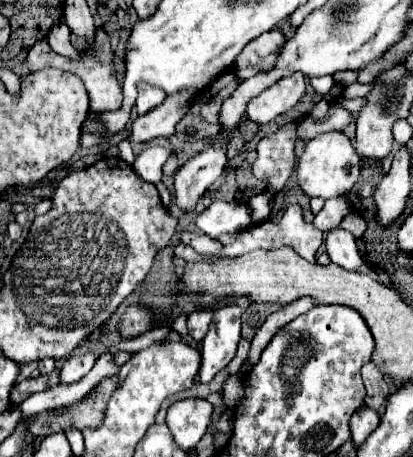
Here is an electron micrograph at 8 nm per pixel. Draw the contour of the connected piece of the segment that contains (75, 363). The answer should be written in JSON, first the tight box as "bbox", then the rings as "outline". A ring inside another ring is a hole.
{"bbox":[60,353,96,385],"outline":[[[78,353],[78,355],[72,355],[64,361],[64,367],[62,367],[62,375],[60,375],[60,383],[62,385],[70,385],[70,383],[76,383],[80,381],[96,363],[96,355],[94,353]]]}

